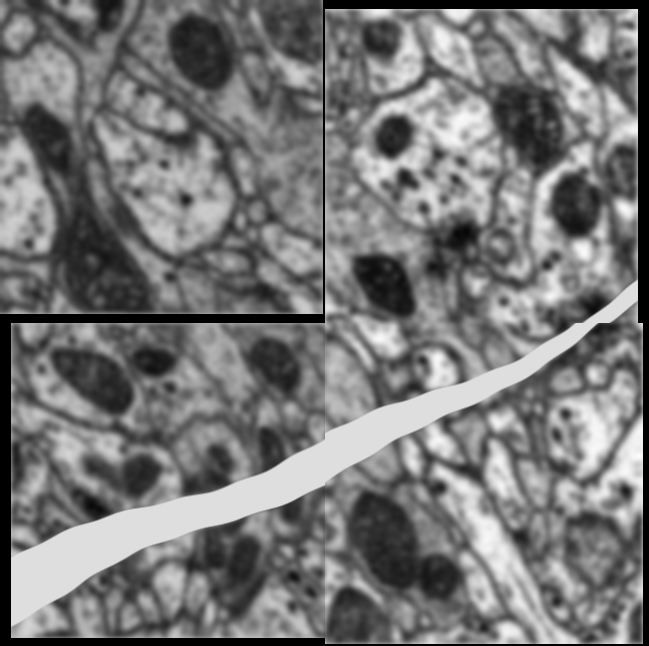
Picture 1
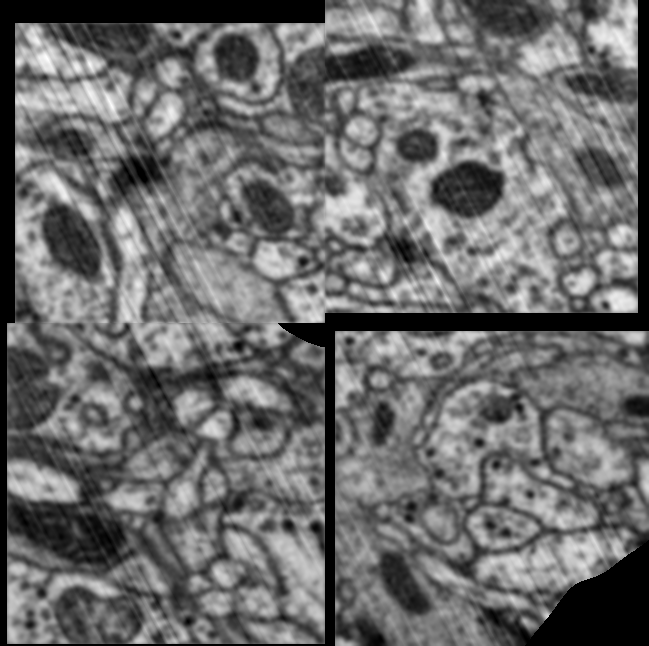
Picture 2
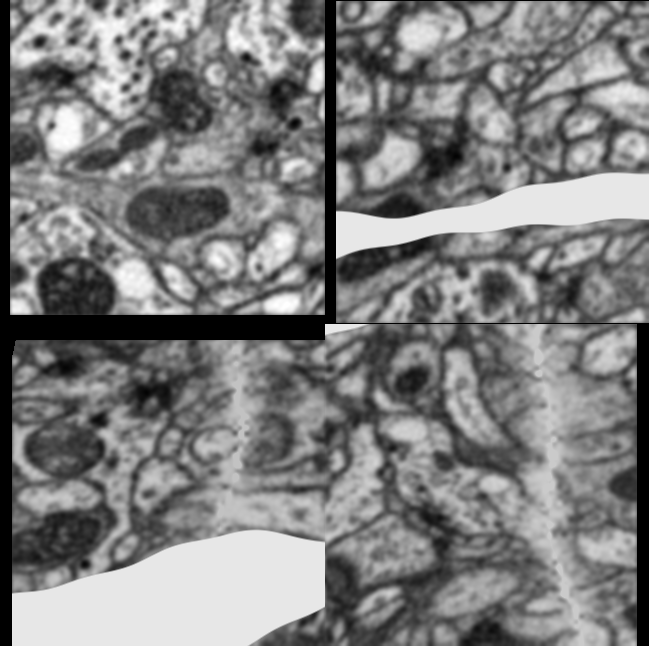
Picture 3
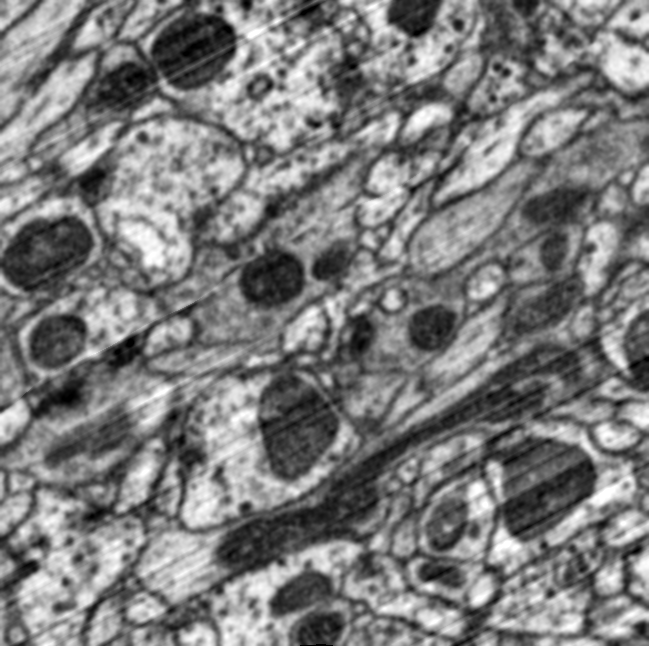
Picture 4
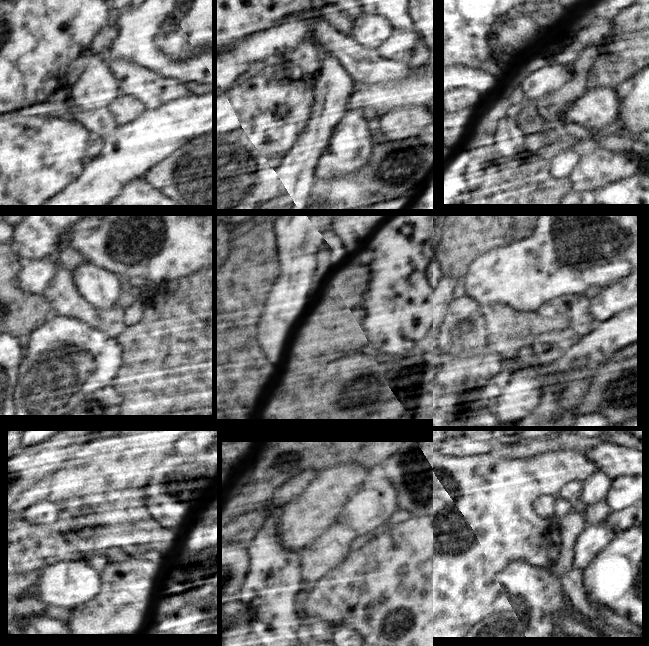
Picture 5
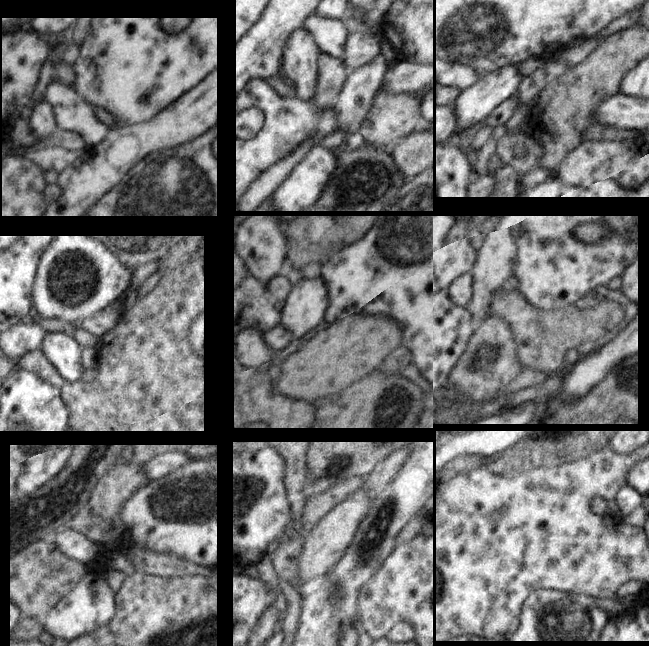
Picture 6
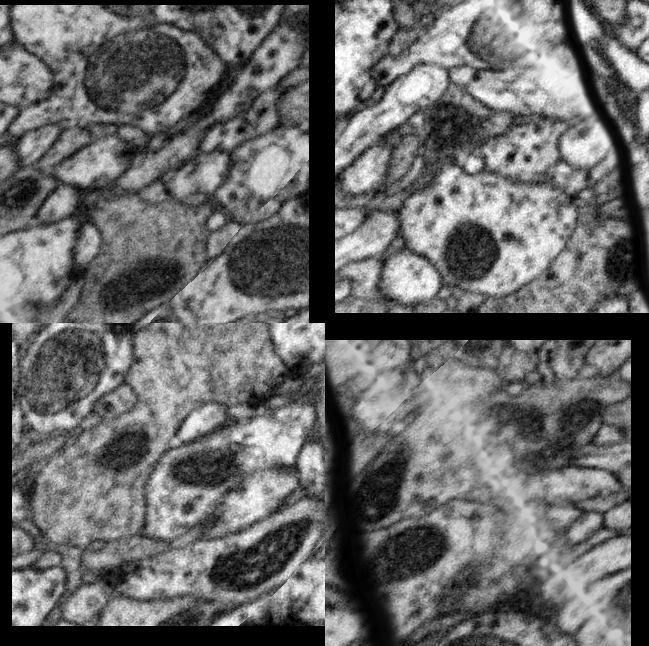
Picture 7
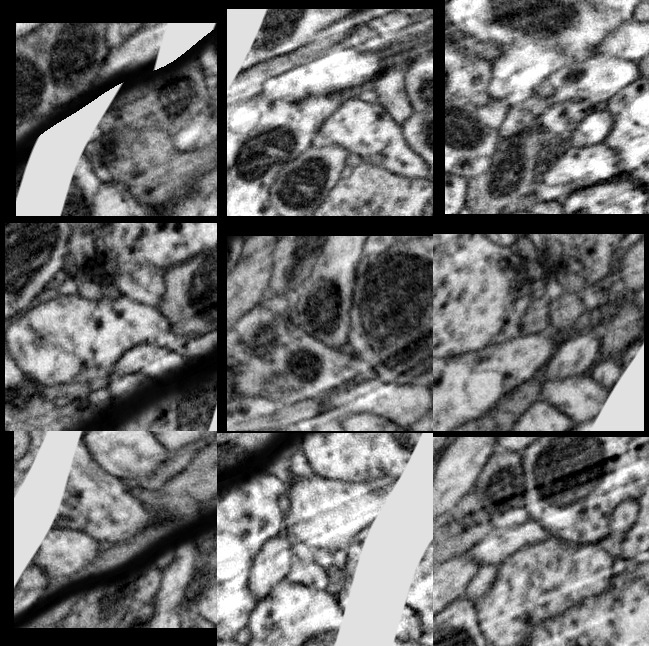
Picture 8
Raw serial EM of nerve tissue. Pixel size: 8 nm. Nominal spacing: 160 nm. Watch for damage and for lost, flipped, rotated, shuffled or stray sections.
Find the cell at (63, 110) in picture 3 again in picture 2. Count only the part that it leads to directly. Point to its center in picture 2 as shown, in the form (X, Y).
(555, 48)

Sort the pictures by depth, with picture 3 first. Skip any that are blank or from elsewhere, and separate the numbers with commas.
3, 2, 6, 5, 7, 1, 4, 8

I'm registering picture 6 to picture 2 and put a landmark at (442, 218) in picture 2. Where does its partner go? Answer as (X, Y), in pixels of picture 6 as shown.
(503, 589)

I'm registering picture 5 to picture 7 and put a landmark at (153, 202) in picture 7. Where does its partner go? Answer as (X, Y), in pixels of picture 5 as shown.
(511, 143)

